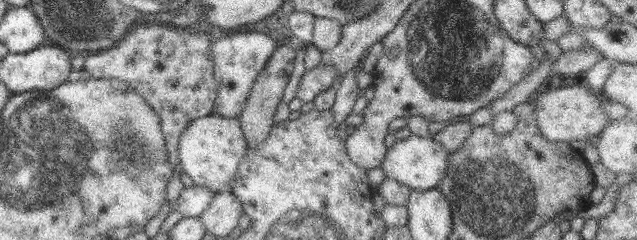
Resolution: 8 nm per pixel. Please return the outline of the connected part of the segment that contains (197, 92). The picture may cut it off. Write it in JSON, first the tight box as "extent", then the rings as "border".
{"extent":[82,24,219,172],"border":[[[137,24],[129,29],[117,44],[92,52],[86,55],[82,69],[91,74],[91,78],[118,79],[127,82],[158,115],[162,136],[164,137],[165,160],[172,172],[176,166],[177,146],[179,136],[190,124],[191,120],[211,114],[212,104],[215,101],[219,80],[214,76],[214,65],[209,57],[209,48],[212,42],[206,34],[208,30],[188,32],[185,28],[176,26],[162,26],[156,24]]]}

